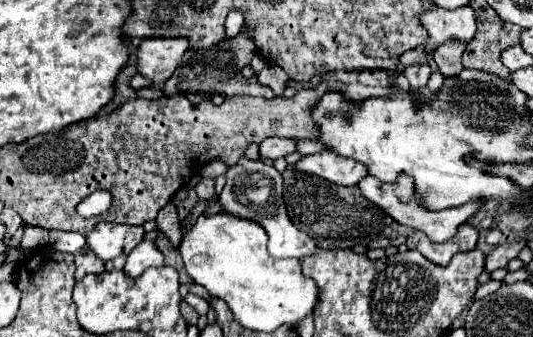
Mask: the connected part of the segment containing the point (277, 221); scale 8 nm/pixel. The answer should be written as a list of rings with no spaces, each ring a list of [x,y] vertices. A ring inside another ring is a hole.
[[[241,157],[227,171],[225,179],[227,179],[227,183],[225,183],[225,189],[221,191],[221,199],[219,199],[223,209],[235,217],[259,223],[269,235],[269,253],[273,257],[303,259],[303,257],[315,255],[315,243],[311,241],[311,237],[307,233],[295,229],[295,225],[287,217],[287,209],[283,205],[283,177],[273,165]]]

